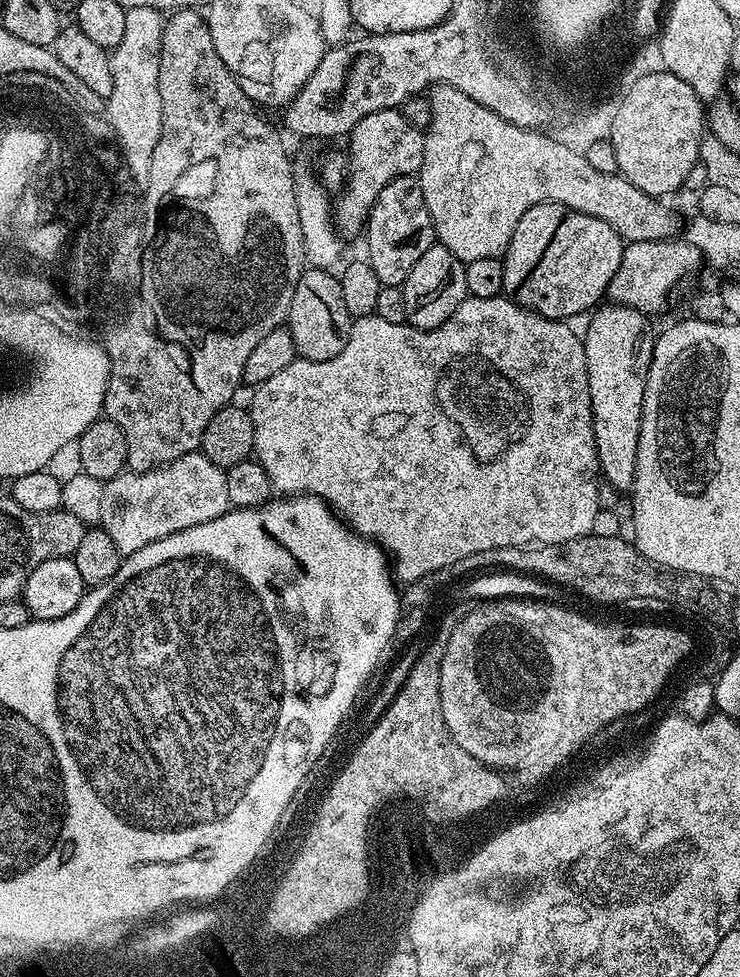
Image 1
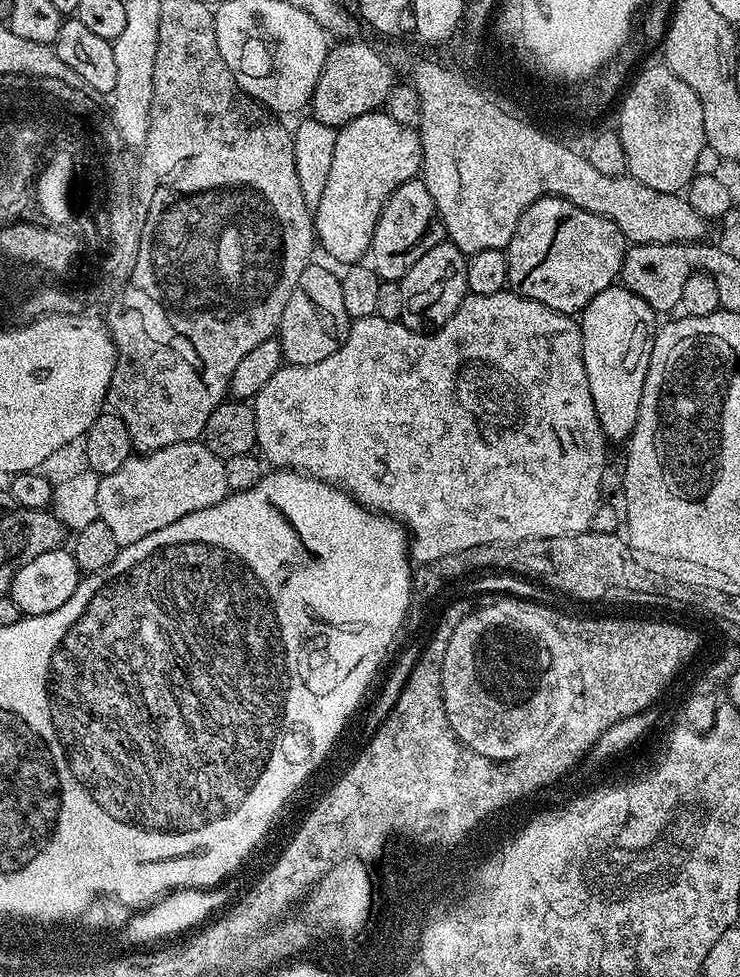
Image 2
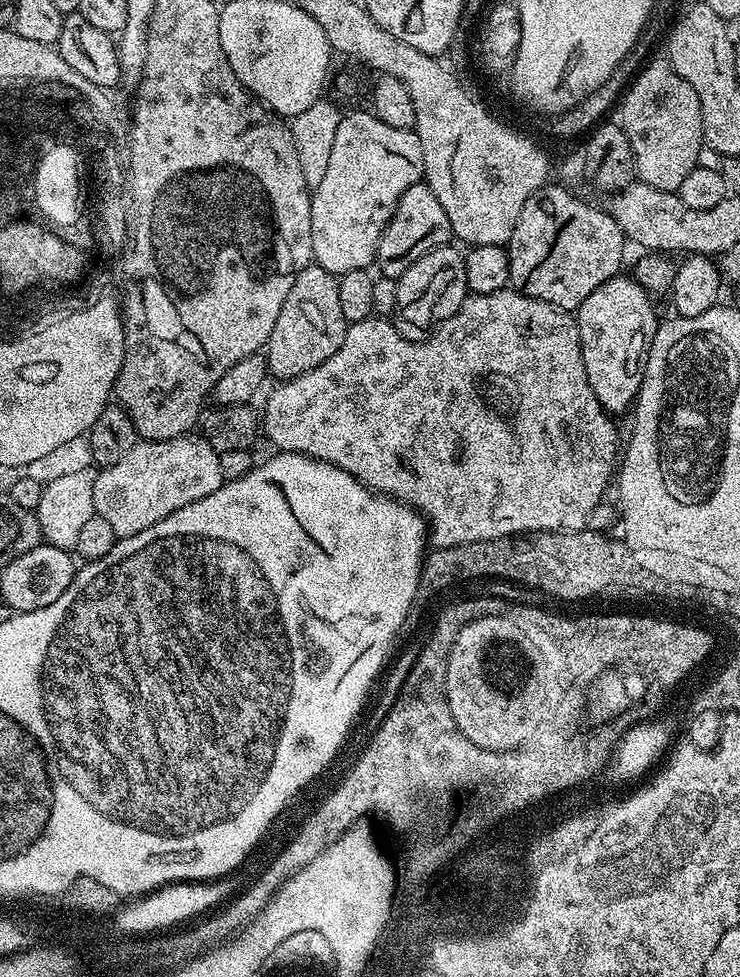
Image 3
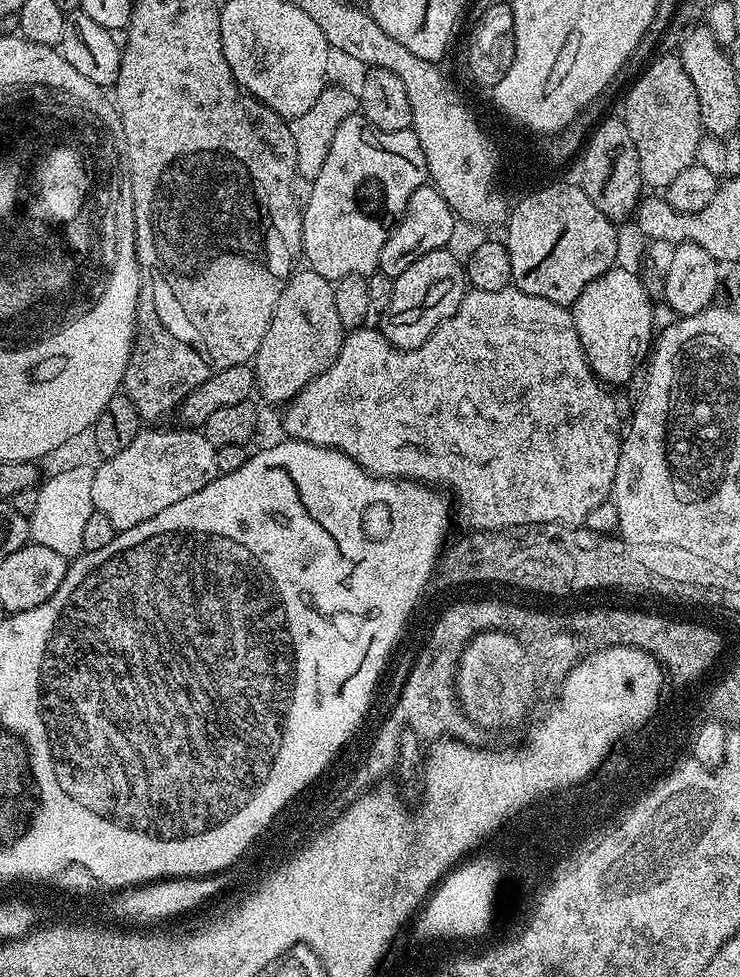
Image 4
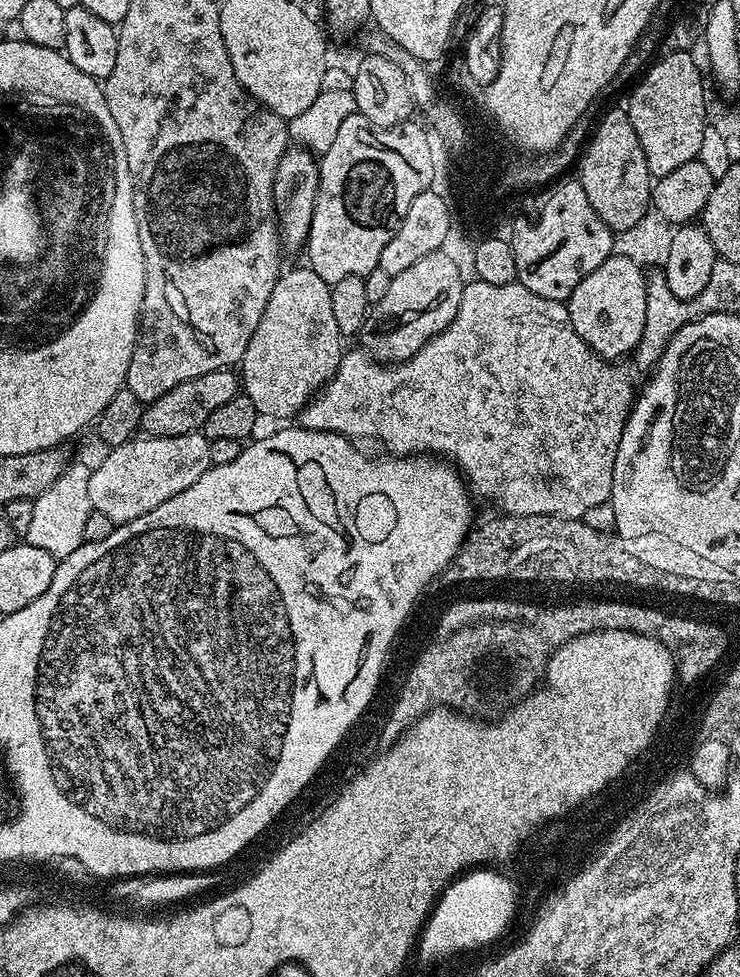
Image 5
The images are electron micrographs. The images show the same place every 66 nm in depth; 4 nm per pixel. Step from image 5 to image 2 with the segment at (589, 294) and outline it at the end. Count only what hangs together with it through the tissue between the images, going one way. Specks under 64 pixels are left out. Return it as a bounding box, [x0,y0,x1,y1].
[578,286,658,442]

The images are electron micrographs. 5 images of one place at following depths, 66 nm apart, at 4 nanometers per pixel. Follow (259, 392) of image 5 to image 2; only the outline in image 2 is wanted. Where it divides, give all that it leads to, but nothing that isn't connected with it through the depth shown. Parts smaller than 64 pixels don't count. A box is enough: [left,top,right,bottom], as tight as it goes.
[278,263,350,364]

